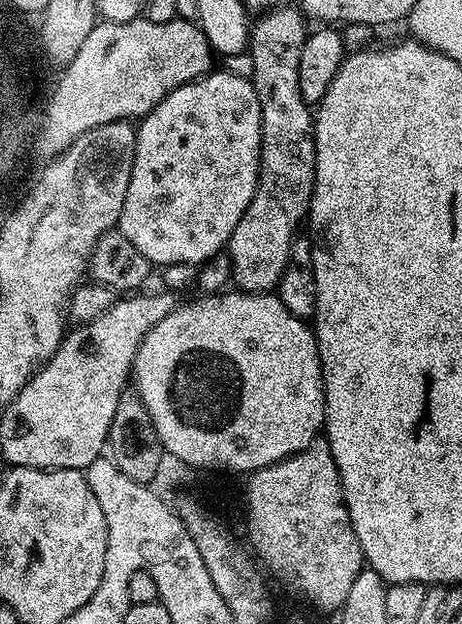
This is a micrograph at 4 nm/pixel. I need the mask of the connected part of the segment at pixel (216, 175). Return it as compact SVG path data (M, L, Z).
M228 69L216 71L210 70L208 73L201 76L200 79L192 79L190 83L184 83L176 87L171 93L167 93L167 97L163 97L163 101L159 101L159 105L151 108L146 115L136 124L135 130L137 132L137 144L133 147L133 163L129 167L129 184L127 185L127 197L123 201L123 209L121 216L117 218L116 230L123 233L123 237L127 237L127 241L131 241L131 245L135 245L135 249L139 249L139 253L143 253L143 257L147 257L147 261L151 265L158 263L158 268L165 268L167 265L175 265L176 263L196 263L204 265L209 262L215 255L220 255L226 250L231 233L235 229L235 225L239 225L239 221L243 217L243 213L247 209L247 205L251 205L251 197L257 188L257 169L261 166L261 110L259 109L259 97L255 93L252 82L243 77L236 76L234 72Z

